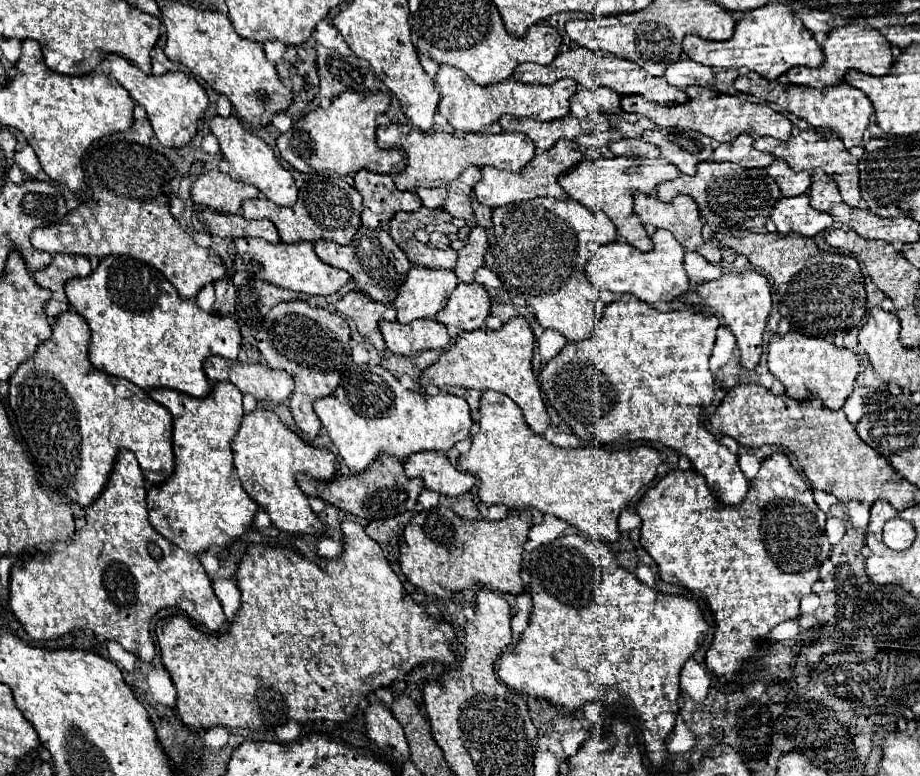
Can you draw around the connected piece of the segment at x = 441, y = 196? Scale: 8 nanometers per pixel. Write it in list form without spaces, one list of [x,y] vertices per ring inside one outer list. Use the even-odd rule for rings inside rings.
[[[436,187],[436,189],[416,189],[418,197],[422,199],[424,207],[428,209],[440,209],[444,199],[448,197],[448,191],[444,187]]]

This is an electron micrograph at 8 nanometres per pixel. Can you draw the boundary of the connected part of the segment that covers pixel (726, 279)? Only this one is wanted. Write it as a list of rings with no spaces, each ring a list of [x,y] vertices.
[[[742,271],[742,273],[726,273],[720,279],[708,281],[698,285],[694,291],[682,295],[684,303],[704,303],[708,305],[718,317],[724,319],[732,335],[736,337],[740,349],[740,365],[744,369],[754,369],[762,355],[762,341],[764,329],[770,315],[770,285],[768,279],[756,271]]]

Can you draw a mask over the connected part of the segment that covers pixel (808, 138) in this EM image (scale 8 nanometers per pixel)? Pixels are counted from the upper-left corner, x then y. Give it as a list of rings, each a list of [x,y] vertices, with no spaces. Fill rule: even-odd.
[[[804,129],[804,131],[800,131],[796,137],[792,137],[792,139],[786,141],[786,143],[778,143],[778,141],[772,139],[772,137],[758,137],[758,139],[754,141],[754,147],[760,149],[760,151],[772,153],[776,159],[784,159],[794,171],[812,171],[812,169],[816,169],[816,167],[822,169],[824,173],[828,173],[828,175],[836,181],[836,185],[838,185],[838,189],[840,189],[840,193],[842,193],[842,199],[844,199],[848,205],[852,205],[852,207],[862,207],[860,185],[858,185],[858,175],[860,175],[860,171],[858,171],[858,159],[854,159],[854,157],[846,151],[846,147],[842,145],[842,141],[840,141],[838,137],[834,137],[834,135],[826,137],[826,135],[818,133],[816,129]]]

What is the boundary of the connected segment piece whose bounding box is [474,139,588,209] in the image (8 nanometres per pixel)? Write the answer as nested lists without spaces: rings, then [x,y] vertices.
[[[562,139],[552,149],[536,153],[532,163],[528,163],[528,167],[524,167],[522,173],[508,173],[508,171],[496,169],[496,167],[482,167],[482,179],[476,183],[474,193],[476,193],[476,199],[480,205],[492,207],[492,209],[496,209],[500,205],[530,201],[536,197],[554,197],[554,199],[562,201],[562,199],[566,199],[566,193],[558,185],[558,175],[562,175],[564,171],[572,169],[574,165],[578,165],[586,159],[588,159],[588,155],[574,141]]]

